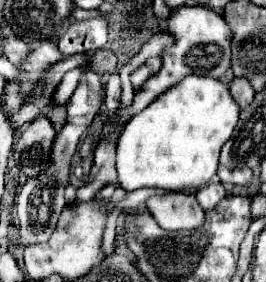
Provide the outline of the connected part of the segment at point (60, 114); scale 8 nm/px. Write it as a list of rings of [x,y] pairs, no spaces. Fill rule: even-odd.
[[[58,105],[58,107],[54,107],[54,109],[50,109],[48,111],[48,119],[52,121],[52,125],[56,127],[56,131],[60,131],[64,125],[66,125],[66,107],[64,105]]]

